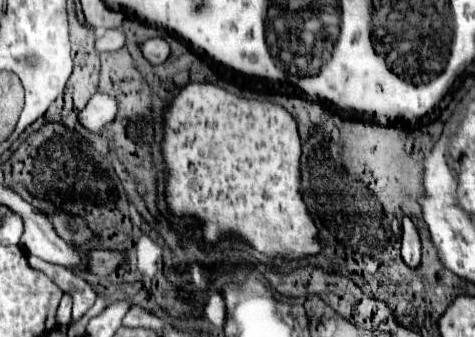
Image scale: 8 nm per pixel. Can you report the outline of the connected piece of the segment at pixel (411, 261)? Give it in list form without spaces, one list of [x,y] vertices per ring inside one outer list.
[[[403,218],[403,246],[401,246],[401,258],[409,268],[417,268],[421,262],[421,242],[415,224],[411,218]]]

